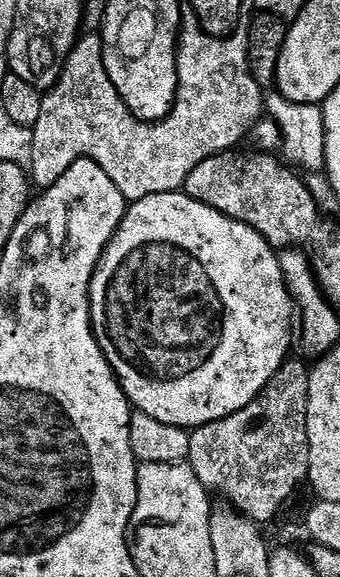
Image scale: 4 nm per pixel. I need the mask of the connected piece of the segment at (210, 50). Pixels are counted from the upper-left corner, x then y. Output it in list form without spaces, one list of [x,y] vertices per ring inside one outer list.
[[[188,21],[179,35],[175,59],[179,87],[169,116],[159,122],[141,122],[131,116],[105,72],[100,35],[84,33],[63,63],[59,81],[43,94],[41,116],[37,116],[37,124],[31,130],[30,181],[39,188],[52,186],[66,172],[69,160],[88,158],[105,168],[105,176],[109,176],[128,203],[132,203],[145,196],[182,191],[187,185],[189,172],[193,172],[197,164],[218,154],[234,151],[238,147],[235,145],[254,131],[265,114],[264,87],[259,86],[249,72],[246,33],[236,32],[227,38],[211,38],[198,22]]]

